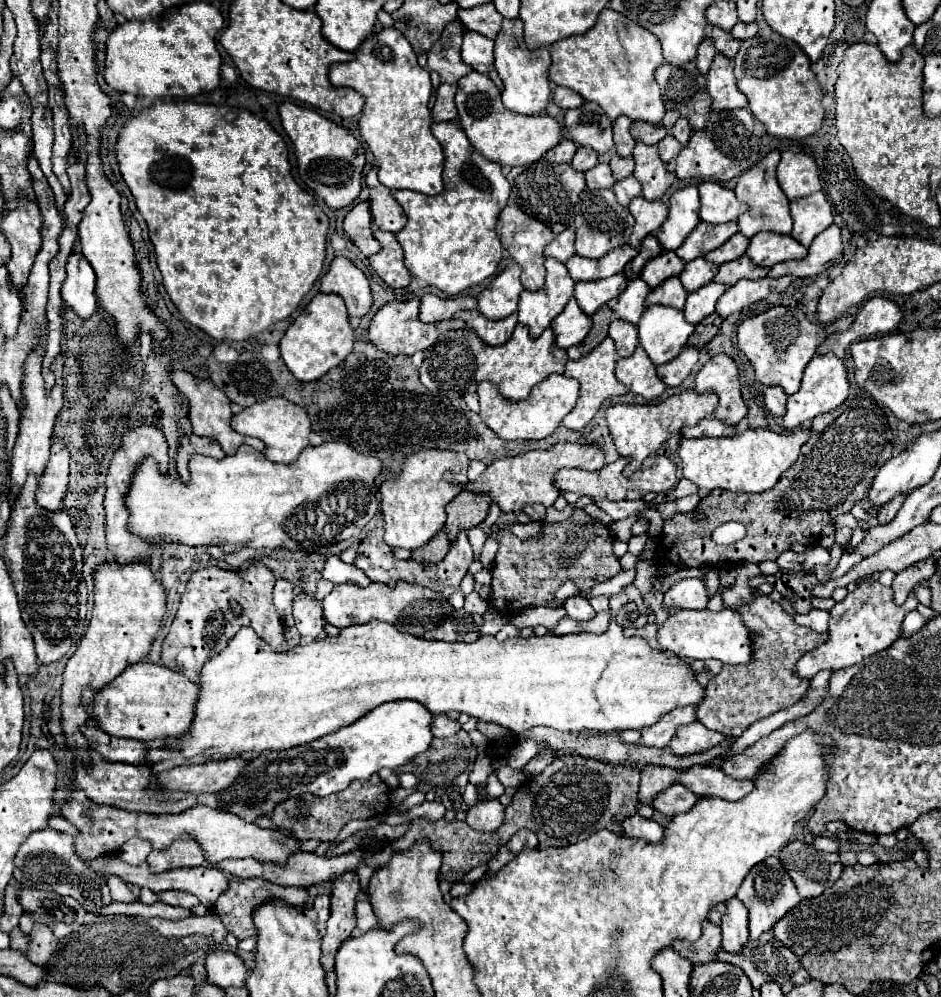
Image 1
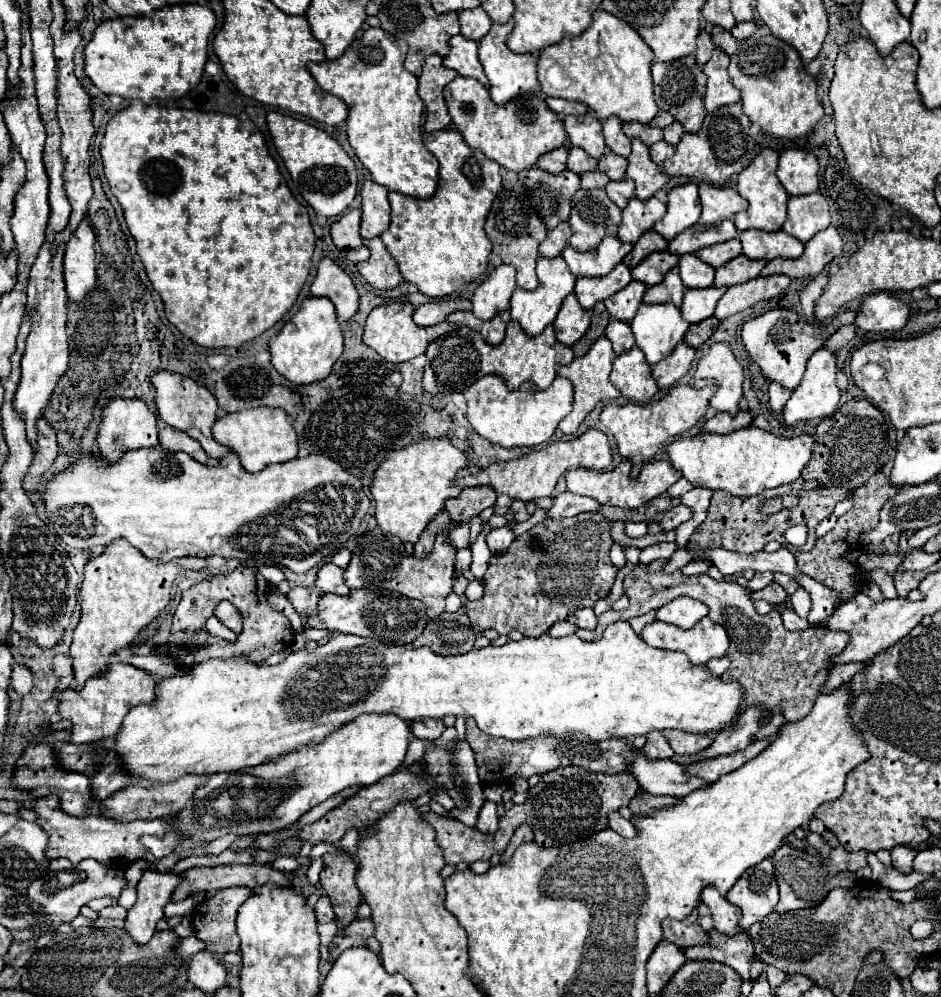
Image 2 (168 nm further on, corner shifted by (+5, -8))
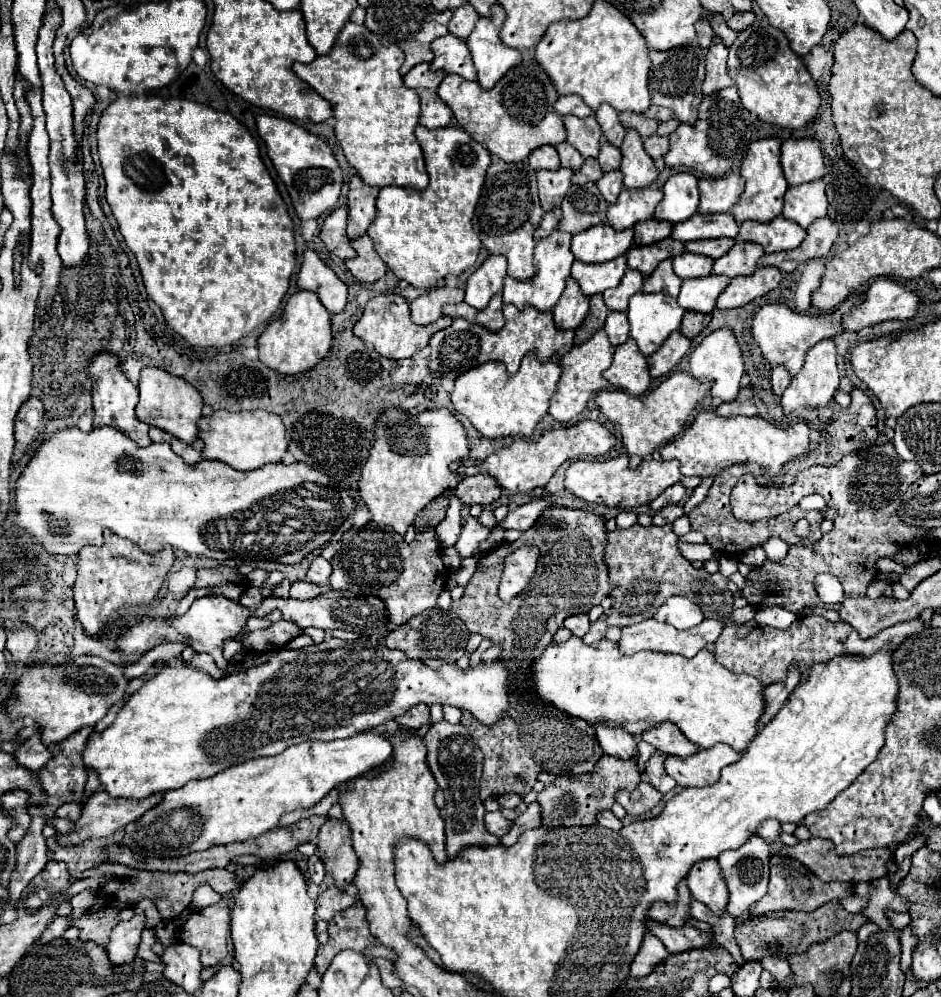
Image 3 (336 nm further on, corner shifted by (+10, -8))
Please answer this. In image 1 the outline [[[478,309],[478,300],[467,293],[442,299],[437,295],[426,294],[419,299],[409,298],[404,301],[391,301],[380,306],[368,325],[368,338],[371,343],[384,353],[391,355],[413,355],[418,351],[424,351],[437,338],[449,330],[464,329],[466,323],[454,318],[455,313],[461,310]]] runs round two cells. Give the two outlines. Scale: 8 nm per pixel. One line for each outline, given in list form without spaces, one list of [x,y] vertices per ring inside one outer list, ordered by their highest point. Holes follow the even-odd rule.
[[[467,293],[442,299],[437,295],[426,294],[419,298],[419,320],[435,323],[454,318],[461,310],[478,309],[478,300]]]
[[[417,297],[404,301],[391,301],[380,306],[367,328],[368,338],[371,343],[379,350],[384,351],[384,353],[411,356],[418,351],[427,349],[427,347],[437,341],[437,338],[449,332],[449,330],[467,327],[463,320],[457,318],[435,323],[423,323],[423,321],[419,320],[418,306],[419,299]]]

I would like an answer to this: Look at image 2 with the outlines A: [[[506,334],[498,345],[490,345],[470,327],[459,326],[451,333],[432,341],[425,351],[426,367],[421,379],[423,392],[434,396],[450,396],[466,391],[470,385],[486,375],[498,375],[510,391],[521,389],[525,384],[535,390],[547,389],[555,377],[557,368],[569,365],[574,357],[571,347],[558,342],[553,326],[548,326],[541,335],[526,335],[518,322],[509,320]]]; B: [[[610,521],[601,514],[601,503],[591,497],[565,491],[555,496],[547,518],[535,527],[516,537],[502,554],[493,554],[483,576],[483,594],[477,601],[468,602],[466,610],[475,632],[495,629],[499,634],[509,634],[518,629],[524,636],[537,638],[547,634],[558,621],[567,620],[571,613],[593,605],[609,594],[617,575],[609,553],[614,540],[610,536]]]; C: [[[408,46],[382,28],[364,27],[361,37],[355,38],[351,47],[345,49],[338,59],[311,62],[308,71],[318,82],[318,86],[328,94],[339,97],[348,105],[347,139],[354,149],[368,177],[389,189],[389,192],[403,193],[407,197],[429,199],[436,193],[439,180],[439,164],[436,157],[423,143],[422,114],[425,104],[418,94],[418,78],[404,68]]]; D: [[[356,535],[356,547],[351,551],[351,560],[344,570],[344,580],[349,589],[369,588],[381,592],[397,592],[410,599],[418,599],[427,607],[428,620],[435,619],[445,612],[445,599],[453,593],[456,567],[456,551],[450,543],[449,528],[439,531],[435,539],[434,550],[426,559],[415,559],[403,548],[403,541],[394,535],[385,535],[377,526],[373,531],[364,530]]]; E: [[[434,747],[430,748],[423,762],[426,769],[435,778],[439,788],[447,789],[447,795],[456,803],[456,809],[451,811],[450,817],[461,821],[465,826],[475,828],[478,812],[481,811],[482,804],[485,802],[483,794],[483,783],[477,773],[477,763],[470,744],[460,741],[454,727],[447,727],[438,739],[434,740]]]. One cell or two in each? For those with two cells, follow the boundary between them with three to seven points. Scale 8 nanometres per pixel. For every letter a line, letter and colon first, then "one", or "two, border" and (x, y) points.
A: one
B: two, border (600, 512), (584, 511), (569, 517), (547, 518)
C: one
D: one
E: one

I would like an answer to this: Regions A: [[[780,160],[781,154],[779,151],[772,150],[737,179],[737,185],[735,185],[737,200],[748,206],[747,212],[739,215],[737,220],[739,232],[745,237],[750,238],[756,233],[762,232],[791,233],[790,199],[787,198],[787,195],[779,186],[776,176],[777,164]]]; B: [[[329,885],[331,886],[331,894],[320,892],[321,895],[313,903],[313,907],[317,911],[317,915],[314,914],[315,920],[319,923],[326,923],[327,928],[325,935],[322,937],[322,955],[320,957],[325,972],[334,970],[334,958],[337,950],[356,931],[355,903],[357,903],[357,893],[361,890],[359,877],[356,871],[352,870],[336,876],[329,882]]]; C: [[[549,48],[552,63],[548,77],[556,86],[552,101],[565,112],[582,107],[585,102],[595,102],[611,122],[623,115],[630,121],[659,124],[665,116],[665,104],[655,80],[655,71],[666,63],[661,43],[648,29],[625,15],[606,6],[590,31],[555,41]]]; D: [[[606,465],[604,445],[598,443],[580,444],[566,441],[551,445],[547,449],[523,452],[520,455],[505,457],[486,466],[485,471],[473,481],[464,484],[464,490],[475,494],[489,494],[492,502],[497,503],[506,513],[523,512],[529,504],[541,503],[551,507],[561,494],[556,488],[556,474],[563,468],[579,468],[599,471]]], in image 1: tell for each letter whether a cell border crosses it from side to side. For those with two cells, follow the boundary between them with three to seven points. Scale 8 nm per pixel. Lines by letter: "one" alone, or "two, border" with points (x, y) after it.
A: one
B: two, border (330, 895), (329, 915), (326, 922)
C: two, border (556, 86), (572, 88), (586, 101)
D: one

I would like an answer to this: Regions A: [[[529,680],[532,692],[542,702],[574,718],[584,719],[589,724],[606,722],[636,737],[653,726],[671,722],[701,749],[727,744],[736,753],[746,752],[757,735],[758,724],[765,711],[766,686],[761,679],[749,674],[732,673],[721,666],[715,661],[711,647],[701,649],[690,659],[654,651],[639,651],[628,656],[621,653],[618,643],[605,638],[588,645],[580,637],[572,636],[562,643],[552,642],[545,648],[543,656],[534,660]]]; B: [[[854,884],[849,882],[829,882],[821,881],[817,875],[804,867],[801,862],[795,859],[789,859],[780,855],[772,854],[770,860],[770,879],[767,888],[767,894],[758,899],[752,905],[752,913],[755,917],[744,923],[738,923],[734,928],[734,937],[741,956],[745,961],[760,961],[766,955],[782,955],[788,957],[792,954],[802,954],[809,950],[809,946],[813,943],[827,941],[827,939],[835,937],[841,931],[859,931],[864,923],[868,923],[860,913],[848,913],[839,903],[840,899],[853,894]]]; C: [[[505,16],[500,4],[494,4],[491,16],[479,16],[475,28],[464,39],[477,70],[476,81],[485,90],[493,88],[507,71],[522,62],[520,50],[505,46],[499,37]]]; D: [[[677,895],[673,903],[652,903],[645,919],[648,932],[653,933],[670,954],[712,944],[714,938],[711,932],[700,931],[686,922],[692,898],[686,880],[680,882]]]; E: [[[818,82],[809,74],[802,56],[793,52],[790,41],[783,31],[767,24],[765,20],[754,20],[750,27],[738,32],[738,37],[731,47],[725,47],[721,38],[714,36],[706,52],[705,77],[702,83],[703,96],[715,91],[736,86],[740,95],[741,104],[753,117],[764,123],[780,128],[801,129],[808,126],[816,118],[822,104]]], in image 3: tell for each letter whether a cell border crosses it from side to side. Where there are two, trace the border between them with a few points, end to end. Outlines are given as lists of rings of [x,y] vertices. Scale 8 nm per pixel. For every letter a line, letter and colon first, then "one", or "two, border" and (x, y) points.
A: one
B: two, border (838, 901), (830, 900), (810, 911), (785, 910), (755, 916)
C: one
D: two, border (648, 918), (650, 917), (655, 921), (671, 926), (683, 926), (686, 922)
E: two, border (728, 47), (726, 69), (734, 85)

